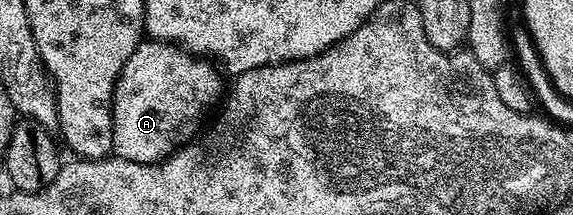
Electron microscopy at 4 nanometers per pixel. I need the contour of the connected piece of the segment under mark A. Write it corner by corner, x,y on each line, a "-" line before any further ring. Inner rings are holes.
157,40
139,42
114,85
113,153
119,158
145,164
169,158
175,150
189,143
203,129
202,121
210,106
217,107
223,101
223,75
220,70
218,75
217,69
213,61
195,56
181,46

